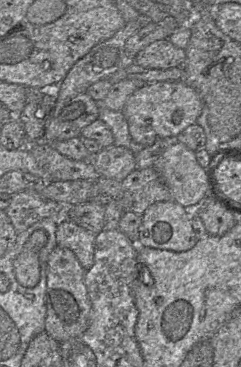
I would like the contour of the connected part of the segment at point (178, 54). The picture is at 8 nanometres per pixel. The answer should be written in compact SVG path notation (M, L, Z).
M161 39L149 44L134 58L134 62L138 65L151 69L183 67L185 60L185 50L176 47L169 39Z

